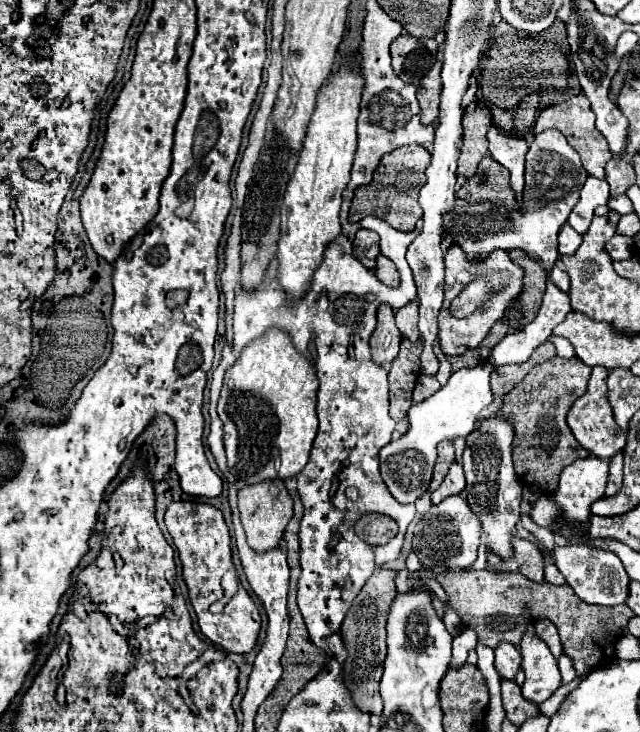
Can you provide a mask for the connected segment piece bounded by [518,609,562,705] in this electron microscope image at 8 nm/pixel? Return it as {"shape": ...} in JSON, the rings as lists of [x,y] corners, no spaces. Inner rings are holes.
{"shape":[[[524,609],[522,619],[524,619],[524,635],[518,645],[522,653],[522,669],[526,673],[522,695],[524,699],[540,705],[562,685],[560,671],[546,643],[538,639],[532,625],[532,615],[528,609]]]}

